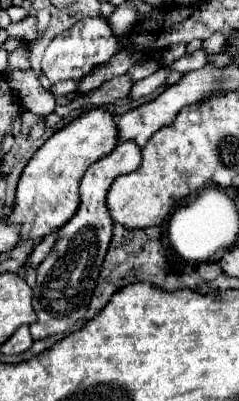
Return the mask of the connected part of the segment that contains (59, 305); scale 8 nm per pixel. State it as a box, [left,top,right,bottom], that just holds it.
[30,141,142,339]

